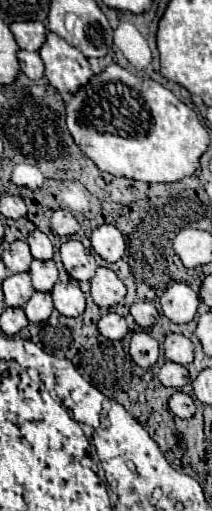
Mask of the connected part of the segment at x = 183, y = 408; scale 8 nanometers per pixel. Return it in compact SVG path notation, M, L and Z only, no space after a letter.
M177 390L171 398L169 398L169 408L175 412L175 416L179 418L191 418L195 414L195 402L189 394Z

